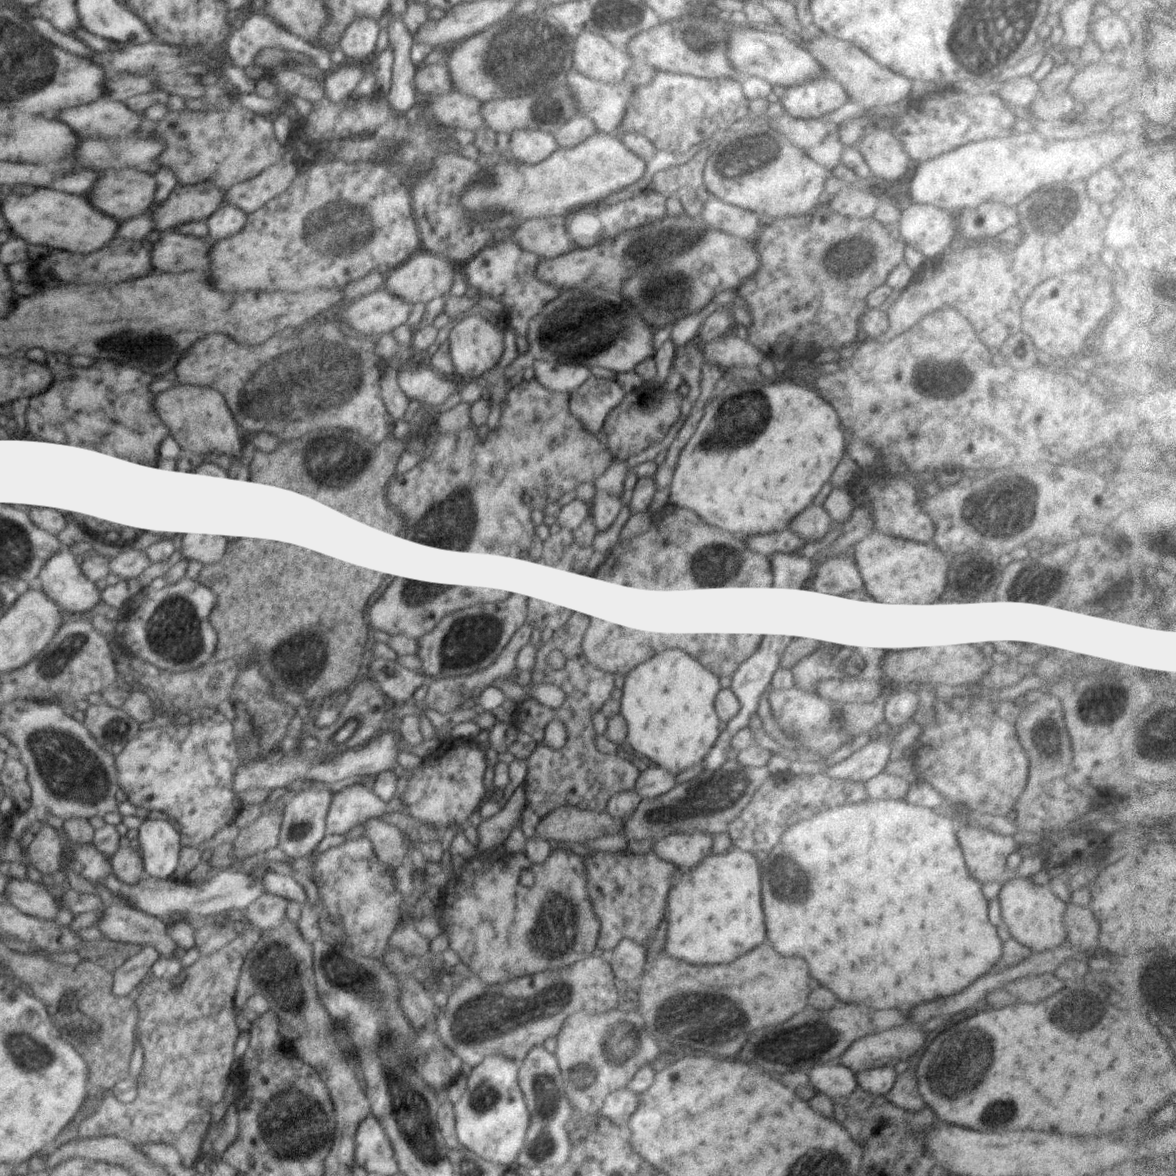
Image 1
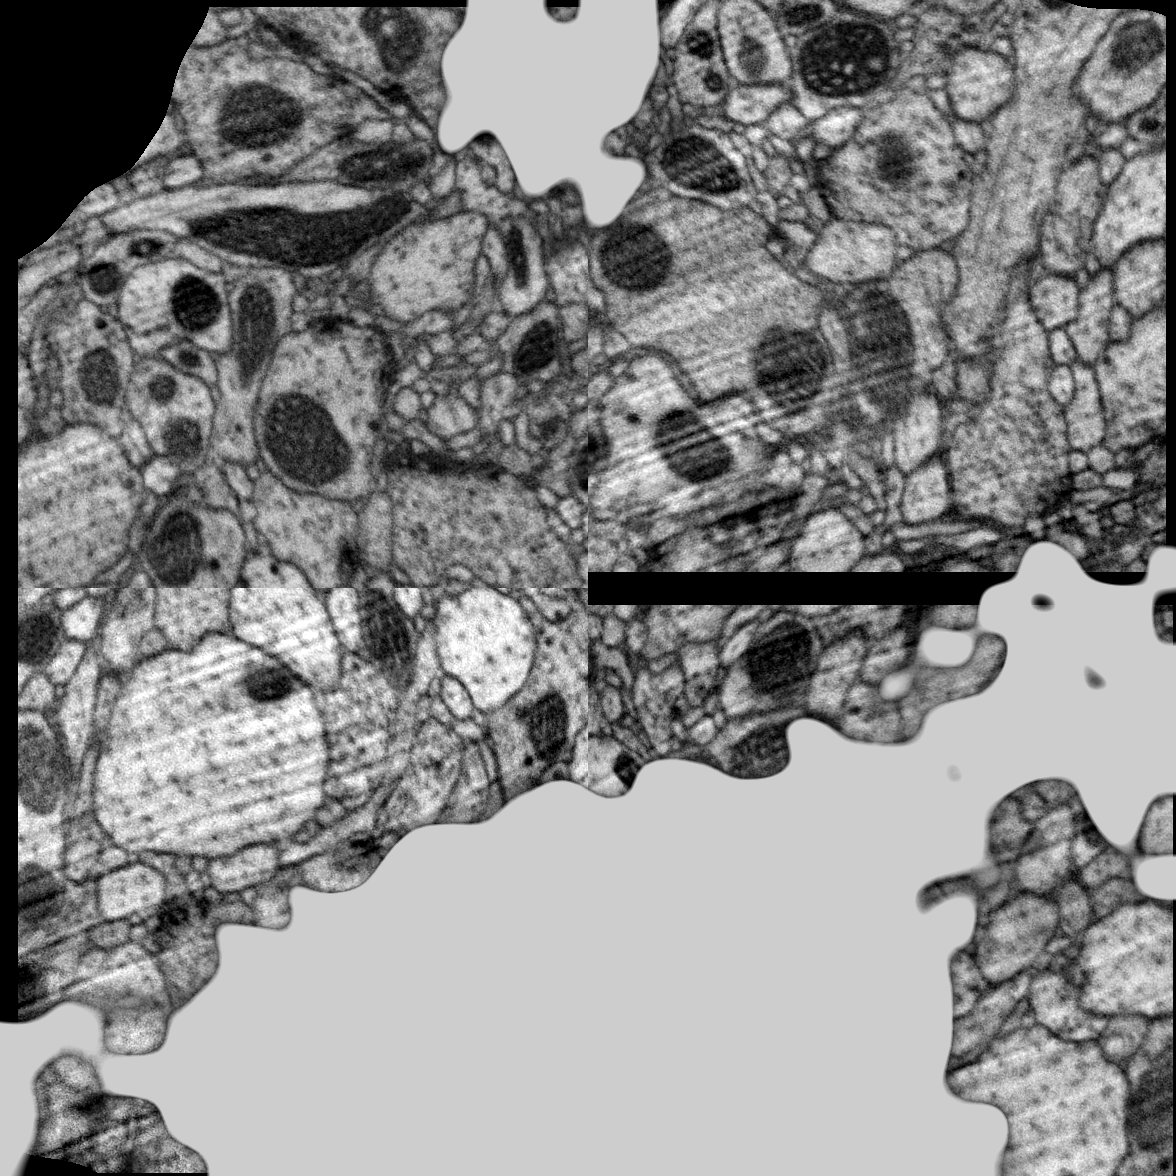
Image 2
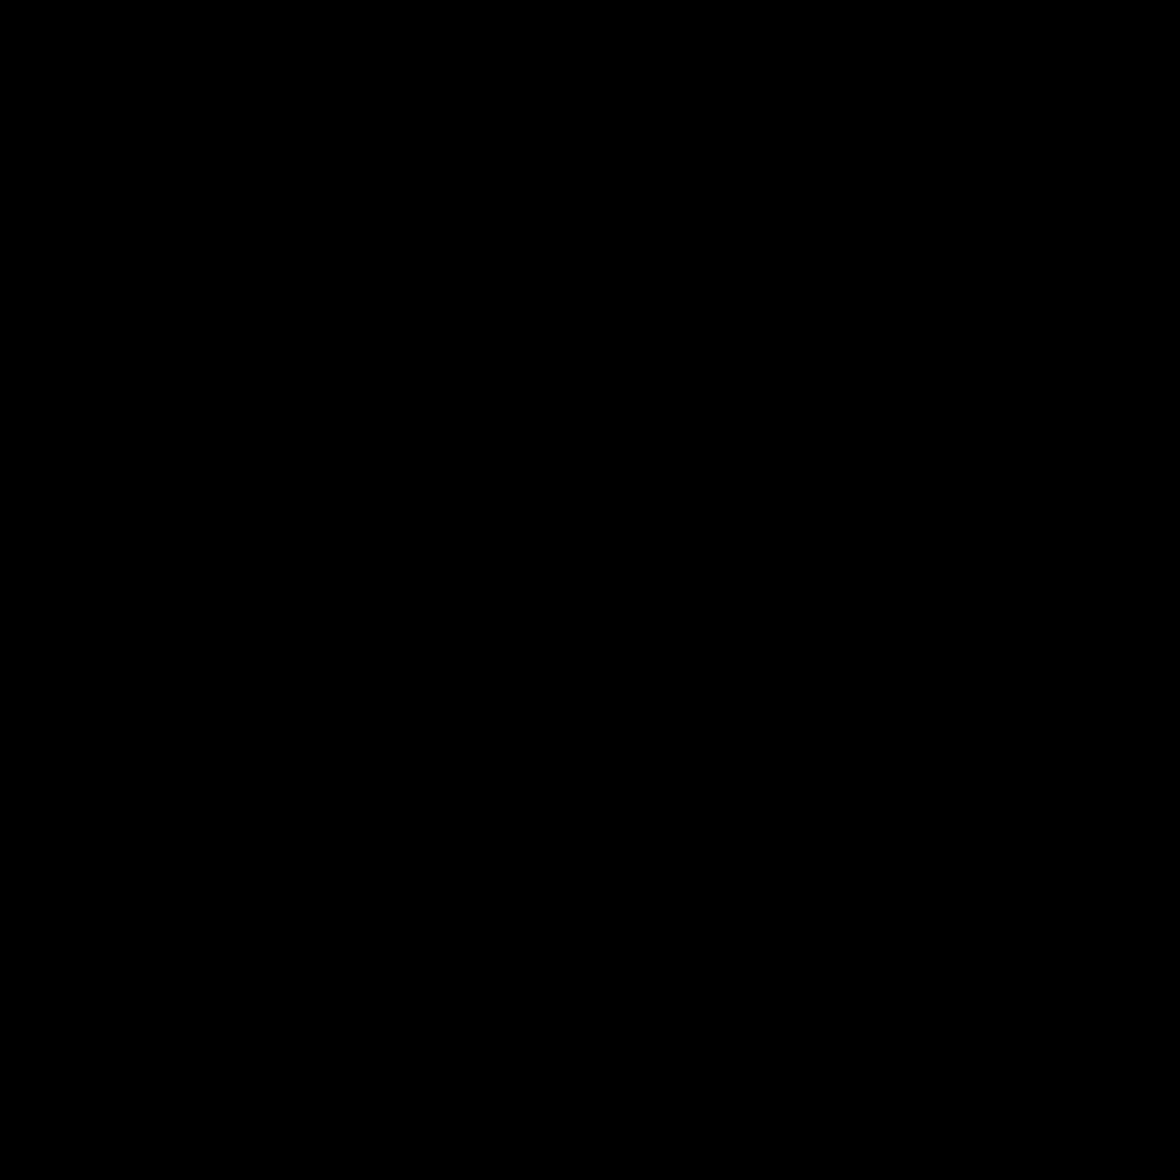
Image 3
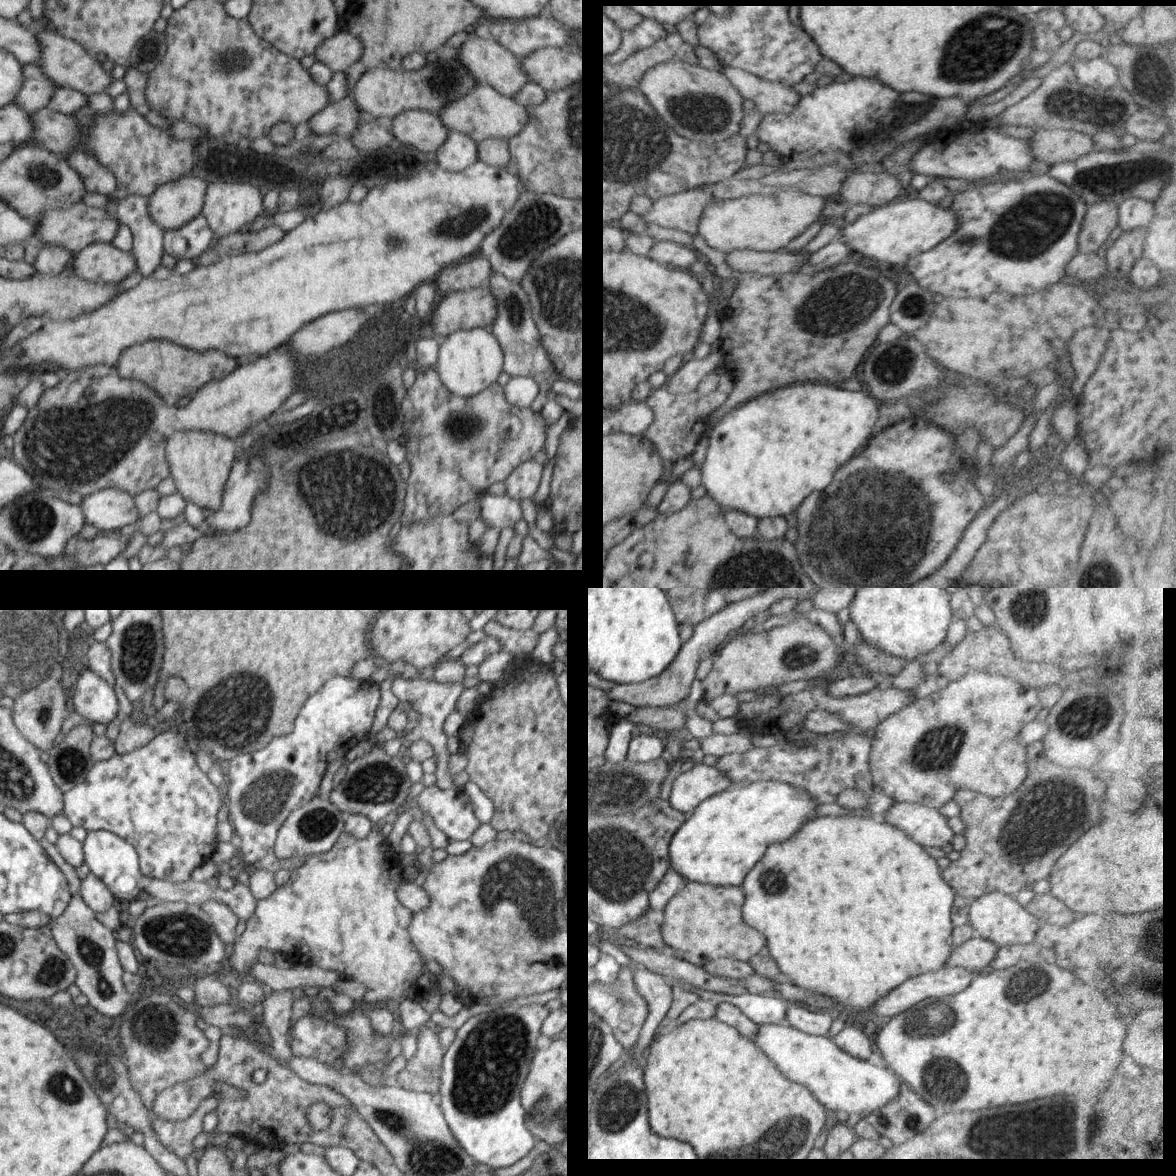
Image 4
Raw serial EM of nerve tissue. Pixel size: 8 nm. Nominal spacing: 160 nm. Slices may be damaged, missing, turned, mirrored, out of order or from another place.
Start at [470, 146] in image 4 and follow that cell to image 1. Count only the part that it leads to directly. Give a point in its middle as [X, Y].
[530, 147]

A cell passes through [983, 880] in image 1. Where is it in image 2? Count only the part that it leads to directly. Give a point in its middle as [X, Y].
[233, 874]

